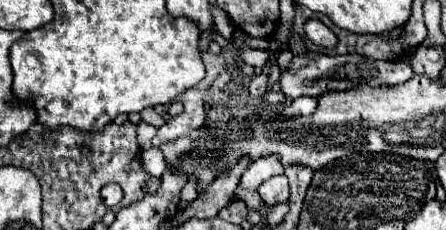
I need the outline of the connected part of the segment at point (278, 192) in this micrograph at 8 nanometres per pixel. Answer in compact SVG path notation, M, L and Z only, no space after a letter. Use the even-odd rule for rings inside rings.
M272 176L260 184L258 194L266 208L272 208L284 200L288 200L288 178L286 176Z

